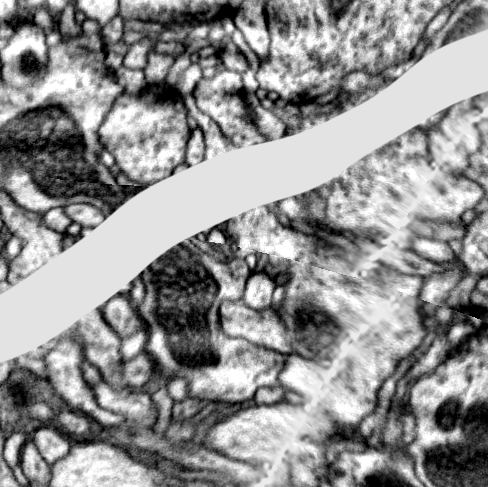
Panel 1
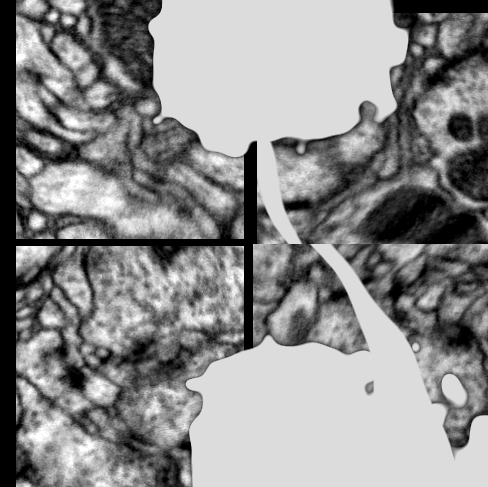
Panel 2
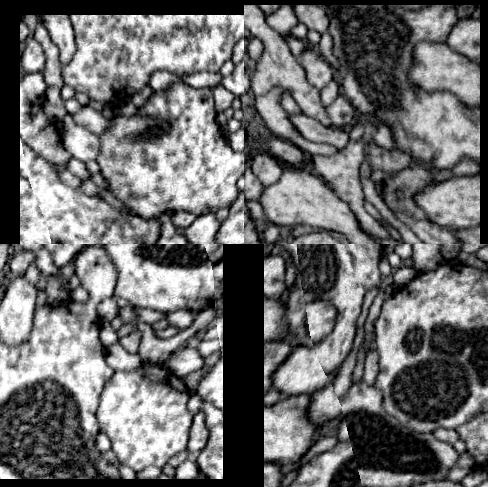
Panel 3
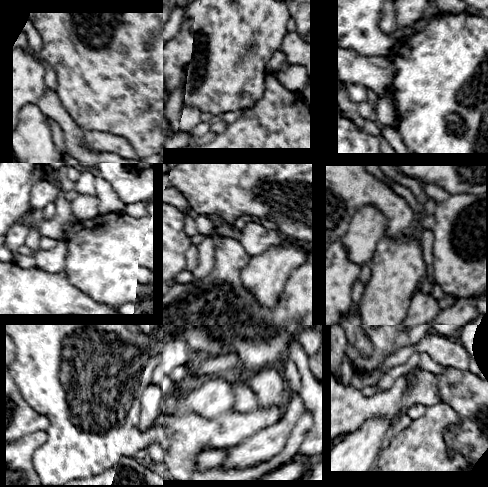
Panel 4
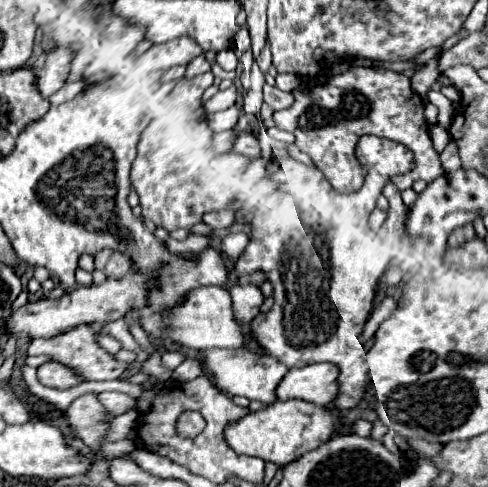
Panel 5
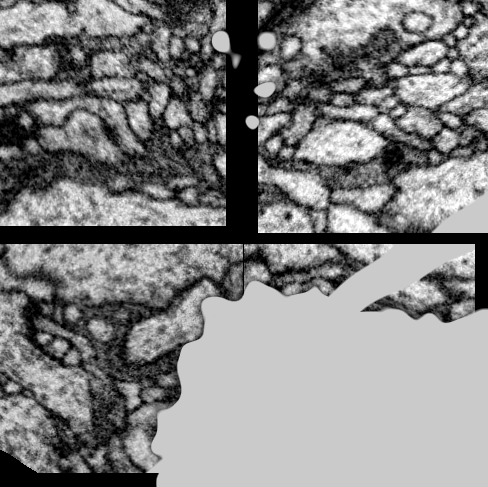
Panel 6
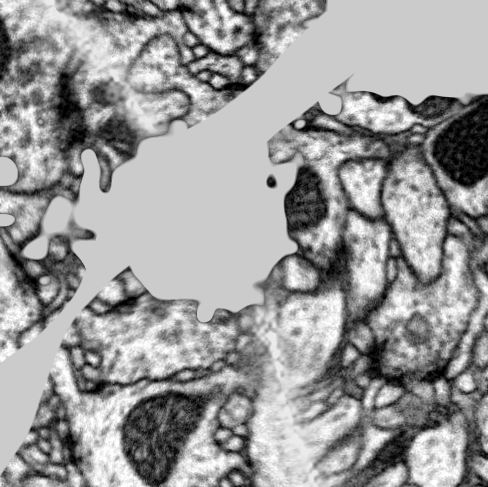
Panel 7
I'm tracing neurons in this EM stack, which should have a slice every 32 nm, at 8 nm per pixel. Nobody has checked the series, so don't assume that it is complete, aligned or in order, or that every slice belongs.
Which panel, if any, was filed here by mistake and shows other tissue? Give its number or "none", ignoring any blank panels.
6

